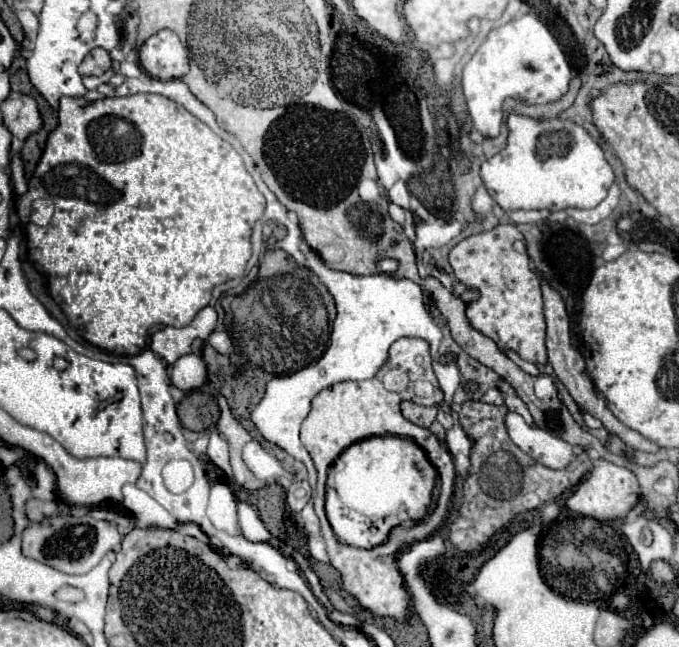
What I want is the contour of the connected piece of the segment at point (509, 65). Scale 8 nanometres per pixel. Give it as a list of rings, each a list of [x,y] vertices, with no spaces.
[[[532,13],[522,15],[516,21],[510,21],[498,29],[492,29],[484,43],[476,49],[472,59],[464,65],[462,71],[462,91],[466,99],[468,113],[472,117],[474,129],[482,133],[484,137],[498,137],[502,129],[502,119],[504,119],[504,101],[506,97],[518,97],[528,105],[540,105],[540,103],[550,103],[558,101],[570,85],[570,65],[564,57],[564,51],[560,49],[558,41],[550,33],[550,29]]]

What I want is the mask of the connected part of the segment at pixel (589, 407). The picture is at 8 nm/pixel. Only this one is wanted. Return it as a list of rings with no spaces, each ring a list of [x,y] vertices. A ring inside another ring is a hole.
[[[542,281],[542,295],[544,295],[544,317],[546,317],[546,347],[548,347],[548,363],[552,365],[556,377],[566,385],[566,389],[570,391],[572,399],[584,407],[588,413],[592,413],[594,417],[598,417],[604,427],[608,431],[612,431],[614,435],[618,435],[626,447],[634,449],[634,451],[644,451],[644,453],[656,453],[660,451],[660,447],[652,441],[648,441],[646,437],[642,437],[640,433],[632,431],[630,427],[626,427],[624,423],[620,423],[612,413],[610,409],[606,407],[606,401],[602,395],[596,393],[596,387],[594,387],[594,381],[586,369],[586,363],[584,363],[584,357],[580,357],[580,353],[576,349],[572,349],[570,345],[570,319],[568,319],[568,313],[566,313],[566,307],[564,307],[564,301],[562,297],[558,295],[558,291],[554,291],[546,281]]]

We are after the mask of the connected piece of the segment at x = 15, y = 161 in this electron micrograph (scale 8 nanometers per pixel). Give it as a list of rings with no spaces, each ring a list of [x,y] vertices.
[[[14,155],[14,157],[12,157],[10,169],[12,169],[12,181],[14,181],[14,191],[16,191],[16,197],[22,197],[22,195],[26,193],[26,179],[24,179],[22,159],[20,159],[18,155]]]

